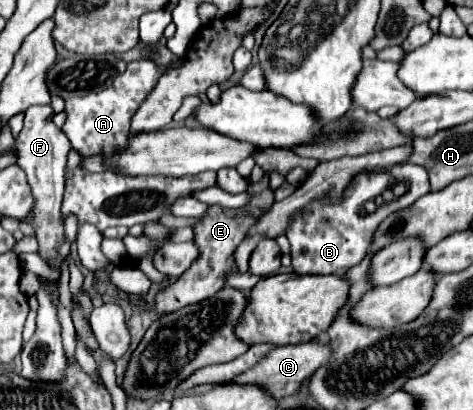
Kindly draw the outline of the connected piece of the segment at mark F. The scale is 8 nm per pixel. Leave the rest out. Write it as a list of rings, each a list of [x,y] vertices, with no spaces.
[[[32,106],[24,114],[24,128],[20,136],[16,138],[16,156],[18,156],[18,166],[26,172],[28,182],[32,186],[32,194],[36,198],[34,204],[34,218],[32,222],[36,224],[36,234],[34,238],[38,240],[40,254],[56,258],[56,246],[64,244],[64,226],[60,218],[60,204],[62,204],[62,192],[64,192],[64,168],[66,168],[66,158],[70,152],[70,140],[66,134],[62,134],[60,128],[52,124],[52,108],[50,106]]]

